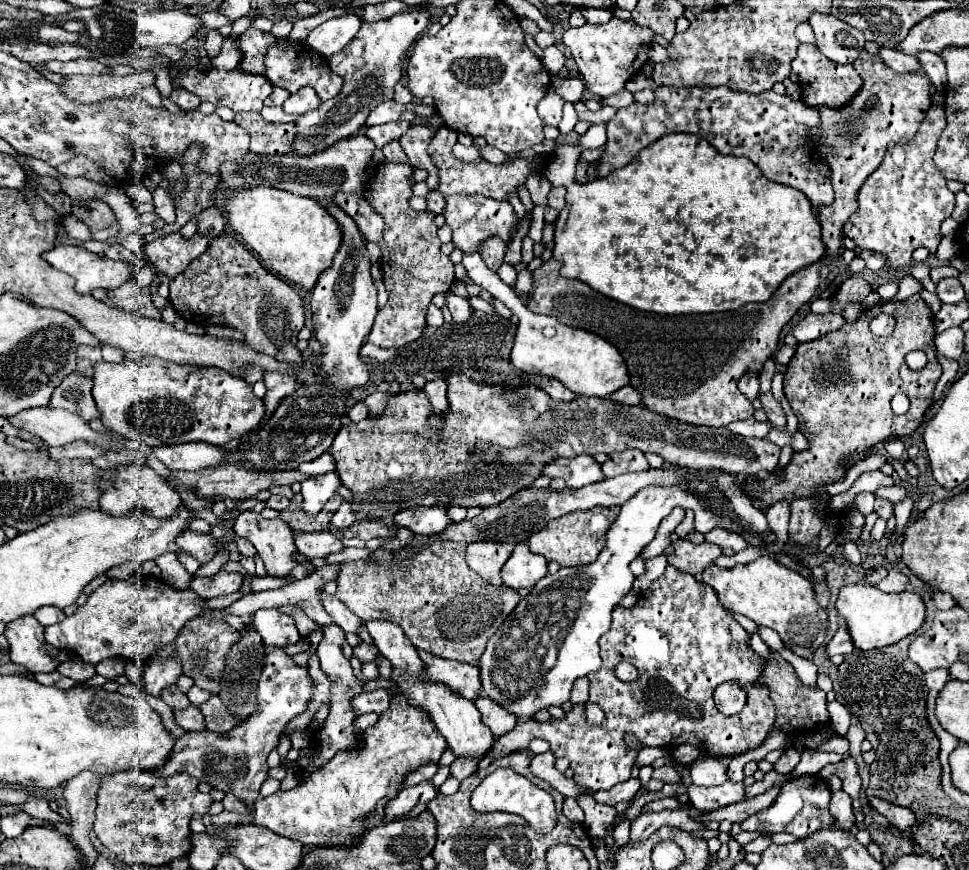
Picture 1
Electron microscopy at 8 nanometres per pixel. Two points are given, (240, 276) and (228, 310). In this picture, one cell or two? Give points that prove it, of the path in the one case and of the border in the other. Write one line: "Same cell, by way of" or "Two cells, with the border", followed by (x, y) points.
Same cell, by way of (230, 293)

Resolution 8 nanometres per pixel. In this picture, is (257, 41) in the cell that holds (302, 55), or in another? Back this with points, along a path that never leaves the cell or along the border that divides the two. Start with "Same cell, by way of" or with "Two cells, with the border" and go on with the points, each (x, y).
Two cells, with the border (264, 75), (266, 73), (266, 67), (264, 62), (265, 55), (267, 55), (269, 47), (271, 45), (274, 45), (278, 41)

